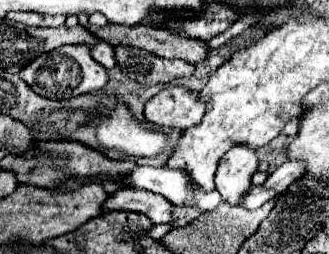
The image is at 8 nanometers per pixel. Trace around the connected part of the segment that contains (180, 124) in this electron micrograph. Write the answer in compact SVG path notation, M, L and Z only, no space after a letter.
M175 84L155 94L143 110L145 120L153 126L159 124L159 130L187 130L189 126L199 124L203 114L205 104L199 100L199 96Z

